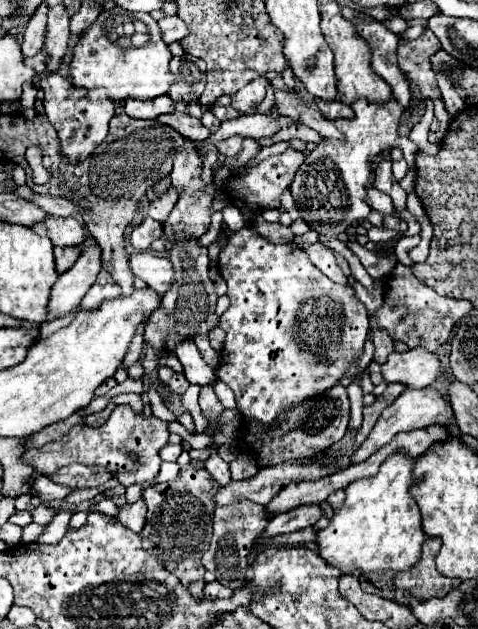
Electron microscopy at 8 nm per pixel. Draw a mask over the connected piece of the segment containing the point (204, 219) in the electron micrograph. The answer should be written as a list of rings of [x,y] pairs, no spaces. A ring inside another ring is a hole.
[[[186,139],[186,143],[176,149],[176,157],[174,157],[174,169],[170,173],[172,177],[172,185],[182,189],[180,193],[180,199],[176,203],[176,207],[172,209],[172,213],[168,215],[168,219],[162,223],[164,225],[164,235],[170,239],[170,241],[178,241],[178,239],[188,240],[191,238],[199,239],[201,235],[206,233],[208,225],[210,225],[210,217],[212,217],[212,211],[210,211],[210,205],[212,205],[212,199],[214,199],[214,187],[212,185],[206,185],[200,177],[202,177],[202,159],[196,151],[196,143]]]

